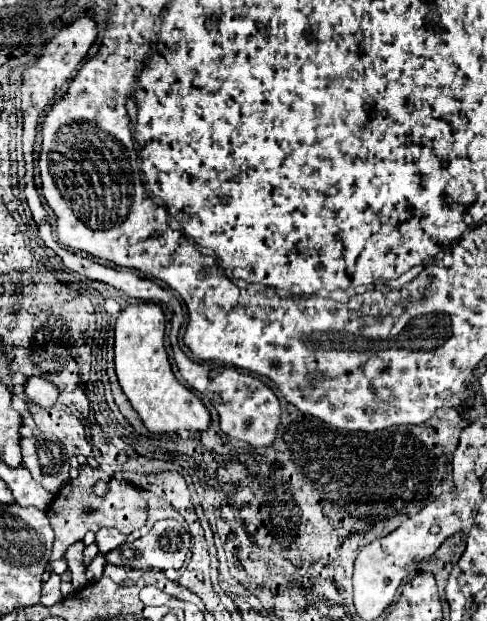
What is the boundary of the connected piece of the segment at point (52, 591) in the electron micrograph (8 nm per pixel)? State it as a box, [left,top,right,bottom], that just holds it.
[41,569,63,605]

